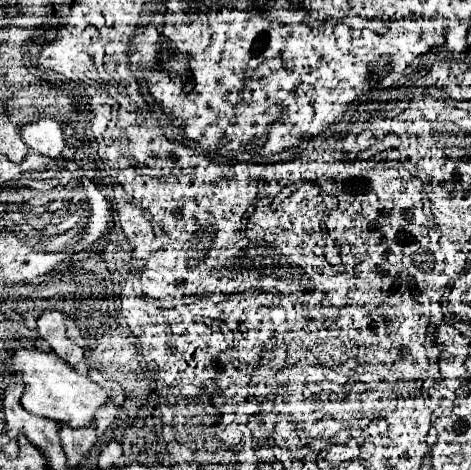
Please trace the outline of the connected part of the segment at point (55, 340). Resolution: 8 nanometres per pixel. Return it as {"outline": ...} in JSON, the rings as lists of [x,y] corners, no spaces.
{"outline":[[[49,310],[43,312],[37,320],[37,332],[43,340],[49,342],[49,346],[57,352],[59,358],[63,358],[67,364],[75,366],[83,360],[85,350],[77,346],[69,336],[67,336],[67,316],[59,310]]]}

